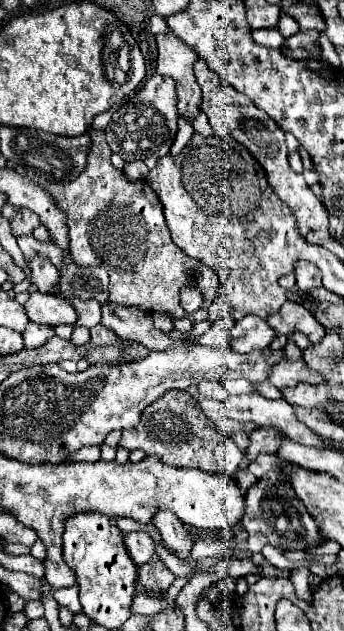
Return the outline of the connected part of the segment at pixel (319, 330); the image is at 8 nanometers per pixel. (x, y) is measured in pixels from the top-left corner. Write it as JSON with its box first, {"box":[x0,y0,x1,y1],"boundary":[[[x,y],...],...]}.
{"box":[268,300,324,342],"boundary":[[[286,300],[278,314],[270,314],[268,324],[276,330],[276,334],[292,334],[292,332],[302,332],[310,338],[310,342],[320,342],[324,338],[324,326],[318,324],[314,314],[310,310],[304,310],[302,304]]]}

